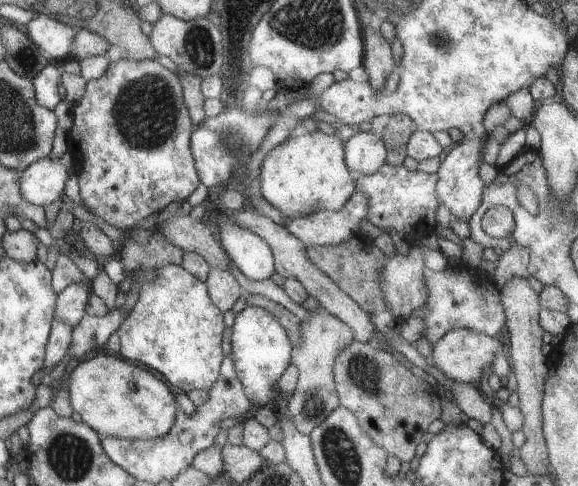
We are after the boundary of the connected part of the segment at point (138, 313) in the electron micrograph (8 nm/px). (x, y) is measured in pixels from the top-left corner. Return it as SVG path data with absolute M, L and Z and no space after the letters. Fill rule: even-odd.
M118 255L103 264L103 271L112 282L120 284L127 276L140 282L138 301L122 321L118 330L121 348L118 352L124 360L134 361L143 367L154 369L171 387L183 393L205 390L214 386L220 378L222 364L222 312L212 302L205 281L178 265L142 269L126 273ZM154 271L156 280L148 281L145 274Z

